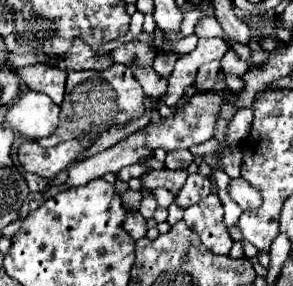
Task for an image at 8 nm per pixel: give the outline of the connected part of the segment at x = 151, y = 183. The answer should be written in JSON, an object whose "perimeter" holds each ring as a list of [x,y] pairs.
{"perimeter":[[[160,169],[160,171],[150,171],[146,175],[142,175],[142,187],[144,189],[156,189],[156,187],[164,187],[168,189],[172,195],[176,195],[184,181],[186,181],[188,173],[186,171],[170,171],[170,169]]]}

